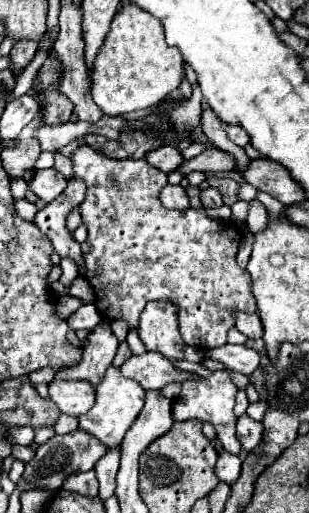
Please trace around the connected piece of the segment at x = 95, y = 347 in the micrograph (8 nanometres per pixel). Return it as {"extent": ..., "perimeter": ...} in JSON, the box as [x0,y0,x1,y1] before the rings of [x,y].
{"extent":[53,325,119,387],"perimeter":[[[97,325],[89,333],[87,339],[89,339],[89,343],[83,349],[81,363],[59,369],[59,373],[55,373],[55,377],[53,377],[53,381],[75,379],[75,381],[87,381],[93,387],[97,387],[101,383],[101,377],[105,375],[107,367],[111,365],[111,361],[115,357],[119,341],[107,325]]]}

